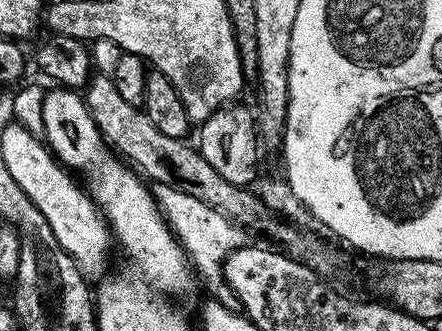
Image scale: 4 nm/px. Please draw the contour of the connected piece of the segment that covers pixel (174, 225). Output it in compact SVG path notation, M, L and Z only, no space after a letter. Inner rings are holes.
M165 188L160 192L162 193L161 198L160 196L158 197L157 203L161 215L165 222L168 223L169 229L176 235L177 241L184 248L186 254L189 255L200 283L202 280L204 288L210 293L209 296L214 301L223 304L228 310L237 310L240 307L240 302L235 296L234 290L231 289L225 280L224 261L229 257L231 251L235 251L248 243L249 238L246 238L248 235L245 228L230 221L229 218L223 216L215 209L208 207L207 204L203 204L201 200L196 200L196 198L188 194L188 191L179 188Z

